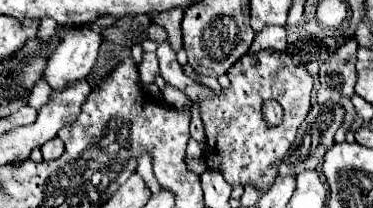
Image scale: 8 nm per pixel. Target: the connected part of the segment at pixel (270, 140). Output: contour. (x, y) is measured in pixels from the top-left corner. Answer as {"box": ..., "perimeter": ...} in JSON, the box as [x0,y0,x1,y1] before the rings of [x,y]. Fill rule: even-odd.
{"box":[129,24,311,192],"perimeter":[[[133,24],[129,30],[133,38],[145,36],[147,40],[153,40],[157,44],[159,68],[167,84],[173,84],[183,90],[193,102],[201,100],[201,118],[207,136],[207,150],[203,152],[203,158],[207,166],[219,170],[229,184],[251,182],[255,188],[265,192],[277,176],[277,166],[295,142],[299,124],[307,118],[311,110],[311,74],[303,66],[293,64],[291,56],[285,52],[261,50],[257,54],[245,54],[229,72],[231,88],[215,96],[209,88],[199,86],[193,78],[183,74],[181,66],[175,60],[175,52],[171,50],[165,28],[161,28],[159,24]],[[269,98],[279,100],[279,104],[283,106],[283,124],[277,128],[269,128],[261,118],[261,104]]]}

